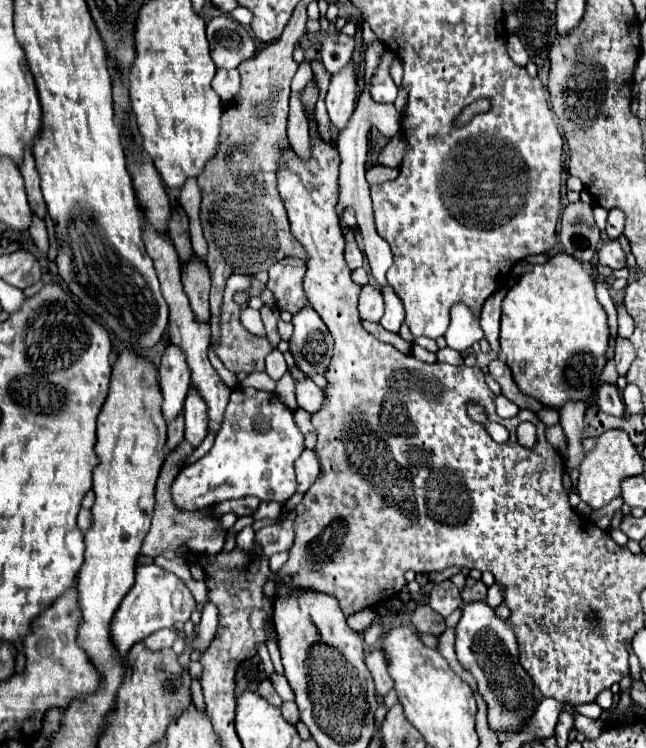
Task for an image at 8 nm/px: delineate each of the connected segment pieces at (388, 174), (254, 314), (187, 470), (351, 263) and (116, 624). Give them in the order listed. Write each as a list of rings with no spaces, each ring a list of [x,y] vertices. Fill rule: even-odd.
[[[374,165],[366,171],[366,181],[368,181],[368,185],[386,183],[386,181],[394,179],[396,175],[398,175],[398,169],[390,169],[390,167],[384,167],[384,165]]]
[[[248,307],[248,309],[242,311],[240,319],[242,319],[242,325],[244,325],[250,333],[254,333],[254,335],[264,335],[264,325],[262,325],[262,321],[260,321],[260,311]]]
[[[234,387],[212,449],[196,463],[184,467],[172,483],[172,497],[180,509],[194,511],[226,499],[246,495],[284,503],[296,493],[294,461],[304,451],[304,435],[274,393],[254,387]]]
[[[352,241],[352,243],[346,243],[346,249],[344,249],[344,261],[346,261],[346,265],[348,265],[348,269],[358,269],[358,267],[362,267],[362,263],[364,263],[364,253],[360,251],[360,247],[356,245],[356,241]]]
[[[138,563],[136,581],[132,589],[126,593],[126,597],[122,599],[122,605],[118,607],[118,613],[110,623],[110,641],[114,643],[118,657],[124,659],[136,641],[142,641],[144,637],[148,637],[158,629],[182,627],[190,619],[190,613],[194,607],[196,607],[196,601],[182,579],[166,573],[162,567],[154,563]]]

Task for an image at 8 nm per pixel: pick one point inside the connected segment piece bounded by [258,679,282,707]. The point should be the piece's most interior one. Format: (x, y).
(265, 688)

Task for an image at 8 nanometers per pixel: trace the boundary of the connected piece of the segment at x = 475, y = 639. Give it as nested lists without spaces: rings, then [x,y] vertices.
[[[464,603],[462,617],[456,625],[456,655],[460,665],[470,671],[478,683],[478,691],[488,703],[488,725],[494,731],[518,731],[534,713],[534,683],[518,663],[518,643],[506,621],[498,619],[486,603]]]

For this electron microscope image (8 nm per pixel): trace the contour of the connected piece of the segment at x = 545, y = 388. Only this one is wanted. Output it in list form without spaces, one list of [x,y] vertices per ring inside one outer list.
[[[558,253],[554,257],[550,257],[546,263],[542,265],[534,265],[532,271],[524,273],[520,277],[518,283],[514,283],[510,287],[510,291],[506,293],[504,301],[502,301],[502,319],[500,319],[500,347],[502,347],[502,353],[504,353],[504,359],[506,359],[506,365],[512,369],[512,375],[514,375],[514,381],[518,385],[518,389],[524,393],[524,395],[530,395],[534,399],[538,399],[540,403],[544,403],[546,407],[556,407],[560,409],[566,401],[586,401],[590,399],[590,395],[600,387],[600,375],[602,375],[602,369],[604,369],[604,355],[606,355],[606,349],[608,349],[608,323],[606,323],[606,313],[602,309],[602,305],[598,303],[596,299],[596,291],[594,291],[594,279],[592,275],[586,271],[586,267],[566,255],[566,253]]]

